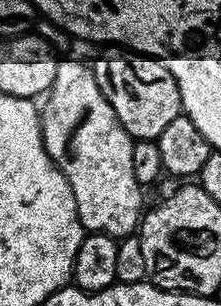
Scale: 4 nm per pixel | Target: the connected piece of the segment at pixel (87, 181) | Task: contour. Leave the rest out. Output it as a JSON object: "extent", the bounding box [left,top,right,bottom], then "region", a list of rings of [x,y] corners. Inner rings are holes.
{"extent":[40,58,143,240],"region":[[[73,58],[67,59],[66,62],[65,59],[58,61],[55,84],[49,89],[44,102],[40,115],[45,151],[51,156],[53,164],[61,169],[67,184],[71,184],[81,225],[86,231],[109,234],[118,240],[130,237],[138,229],[143,217],[143,205],[141,206],[143,187],[135,180],[135,171],[131,168],[134,139],[130,138],[123,128],[119,116],[115,116],[115,108],[111,108],[107,96],[103,96],[93,75],[92,65],[85,63],[84,66]]]}

